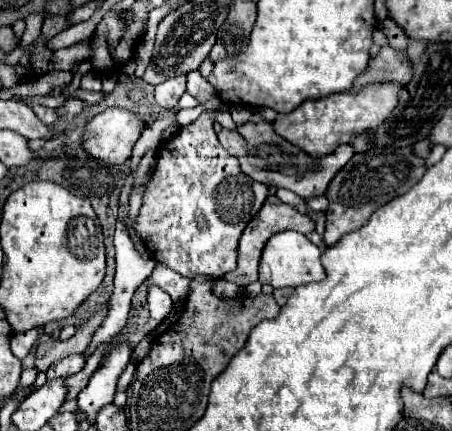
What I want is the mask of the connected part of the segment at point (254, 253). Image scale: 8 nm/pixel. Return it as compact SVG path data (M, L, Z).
M275 195L267 197L261 211L249 221L247 229L243 231L243 235L239 239L239 245L237 245L237 269L223 275L223 279L229 281L229 283L235 283L235 285L241 285L241 287L247 287L249 283L257 281L257 265L259 265L261 251L263 251L265 243L269 241L271 235L275 235L279 231L287 231L287 229L293 229L293 231L299 231L299 233L311 233L315 229L315 223L309 219L309 215L301 215L297 209L285 205Z

